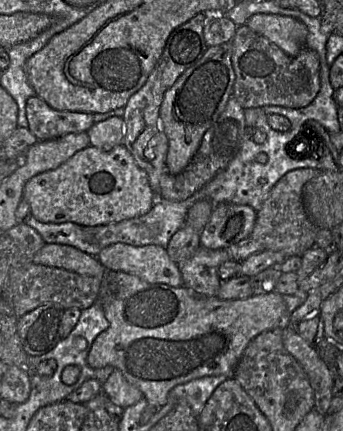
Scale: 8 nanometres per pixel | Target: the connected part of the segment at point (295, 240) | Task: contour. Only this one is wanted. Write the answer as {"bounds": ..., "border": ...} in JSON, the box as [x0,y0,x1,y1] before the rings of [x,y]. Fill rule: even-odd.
{"bounds":[250,168,321,258],"border":[[[301,168],[284,174],[271,188],[256,212],[256,221],[250,237],[259,242],[264,250],[271,250],[283,253],[285,258],[290,256],[302,256],[307,250],[315,246],[315,238],[318,227],[309,219],[305,212],[302,201],[302,189],[306,182],[321,172],[319,169]]]}

